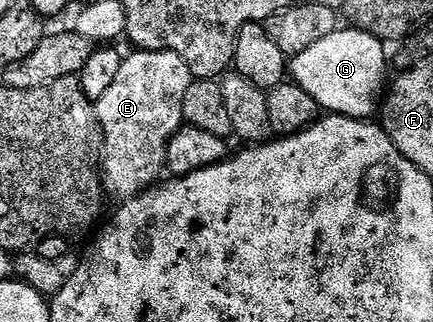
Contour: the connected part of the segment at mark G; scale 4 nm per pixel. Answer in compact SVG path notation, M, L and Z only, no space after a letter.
M344 27L291 58L288 71L293 84L307 91L321 110L333 116L369 120L377 110L375 93L386 75L384 49L385 44L371 33Z

